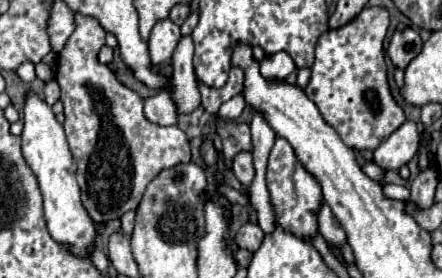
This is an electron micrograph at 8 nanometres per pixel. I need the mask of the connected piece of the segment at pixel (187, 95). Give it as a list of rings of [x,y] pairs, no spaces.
[[[182,36],[172,54],[172,90],[170,96],[178,106],[180,114],[192,112],[200,106],[200,92],[196,84],[196,74],[192,68],[194,44],[190,36]]]

